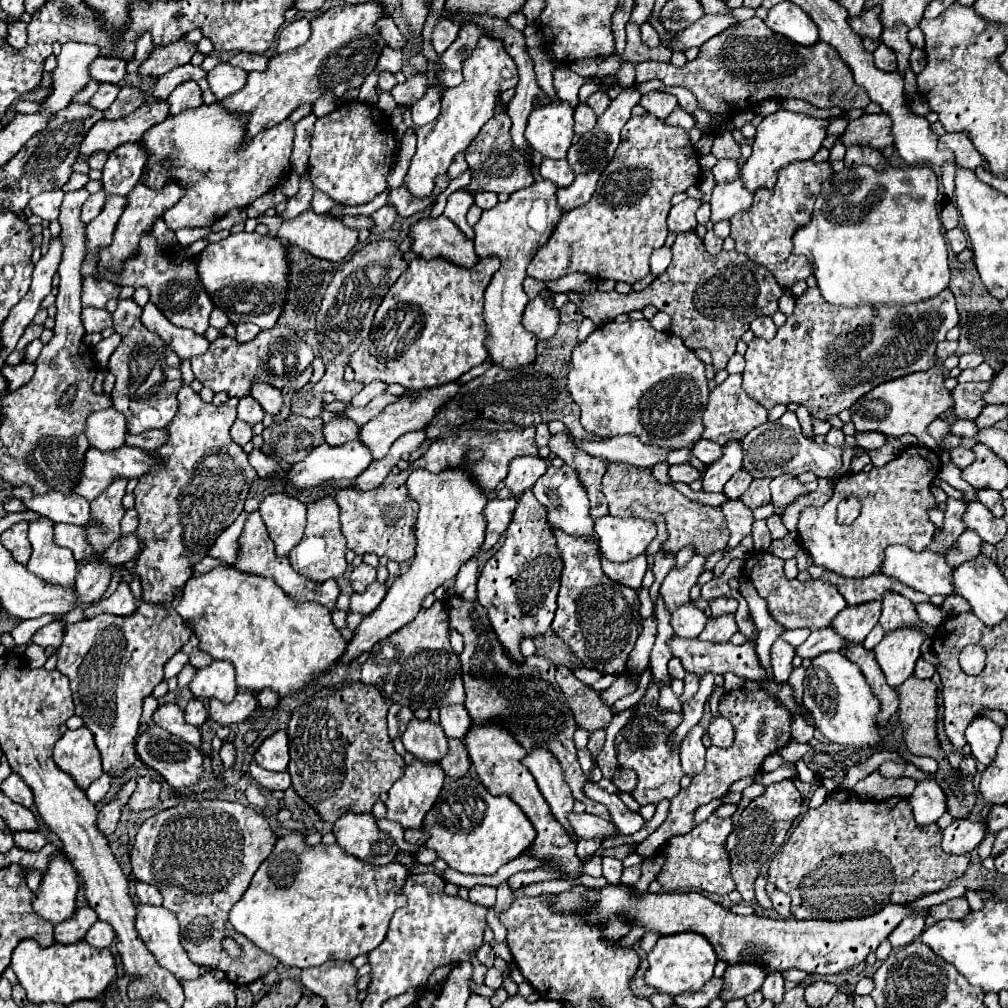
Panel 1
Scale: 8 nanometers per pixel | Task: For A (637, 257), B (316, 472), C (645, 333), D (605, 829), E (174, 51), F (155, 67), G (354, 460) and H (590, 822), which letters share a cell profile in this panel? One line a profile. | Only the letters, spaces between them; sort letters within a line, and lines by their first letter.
A
B G
C
D H
E F

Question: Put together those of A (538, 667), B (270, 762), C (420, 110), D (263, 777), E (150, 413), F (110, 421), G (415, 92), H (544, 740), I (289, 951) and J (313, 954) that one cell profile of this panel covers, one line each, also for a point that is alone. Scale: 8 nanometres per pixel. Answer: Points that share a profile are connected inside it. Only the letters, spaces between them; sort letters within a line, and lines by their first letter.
A H
B
C
D
E
F
G
I J

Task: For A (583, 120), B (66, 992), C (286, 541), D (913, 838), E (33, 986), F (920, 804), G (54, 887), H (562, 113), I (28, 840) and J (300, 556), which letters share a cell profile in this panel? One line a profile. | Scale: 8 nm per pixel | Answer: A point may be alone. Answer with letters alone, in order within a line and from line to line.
A
B E
C
D
F
G
H
I
J

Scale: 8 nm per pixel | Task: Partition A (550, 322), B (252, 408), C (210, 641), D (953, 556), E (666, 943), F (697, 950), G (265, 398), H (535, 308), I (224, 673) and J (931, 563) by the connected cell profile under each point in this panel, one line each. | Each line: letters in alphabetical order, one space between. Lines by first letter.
A H
B
C
D
E F
G
I
J

